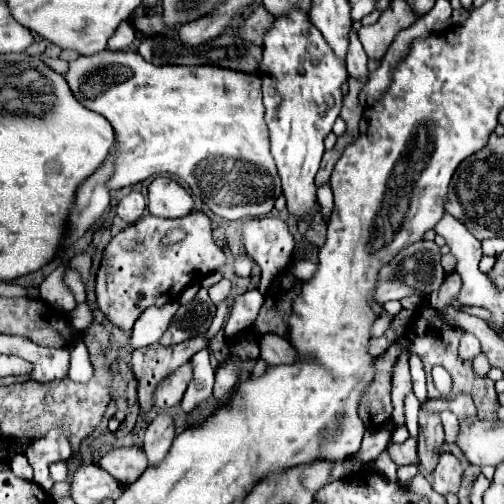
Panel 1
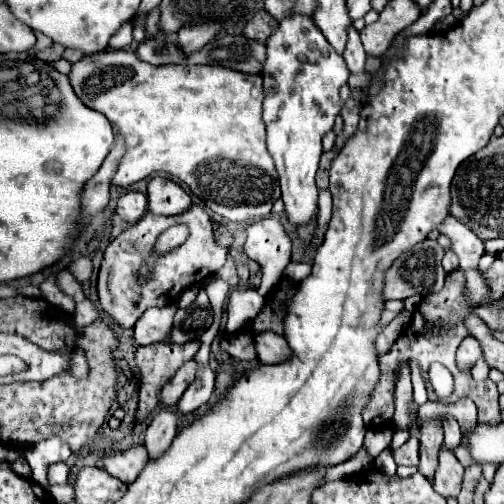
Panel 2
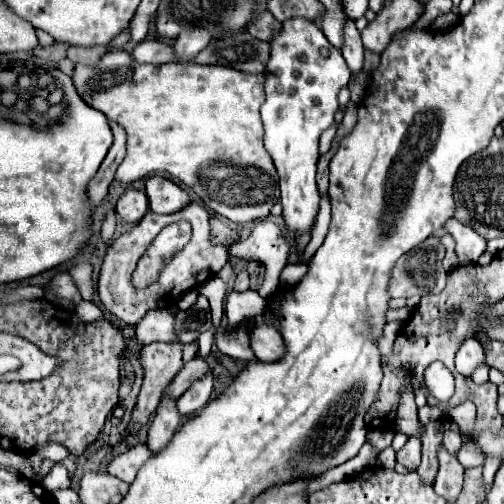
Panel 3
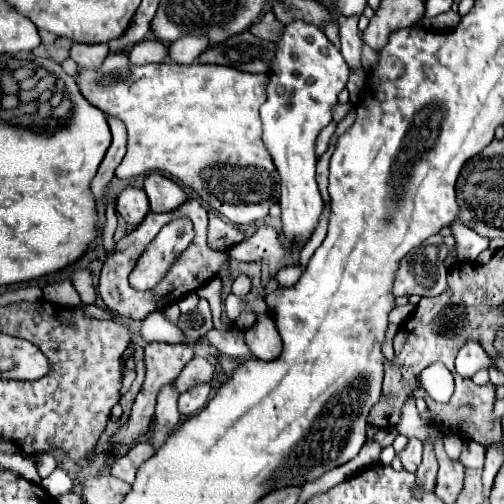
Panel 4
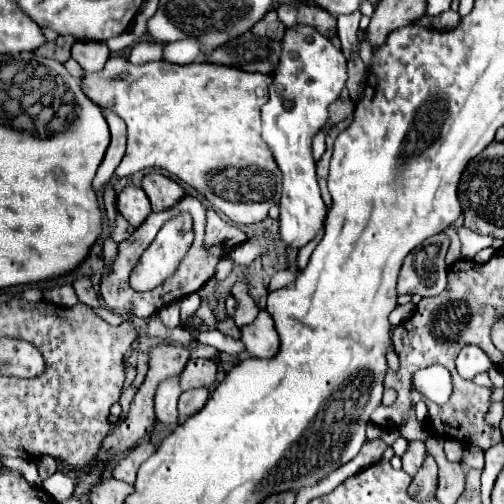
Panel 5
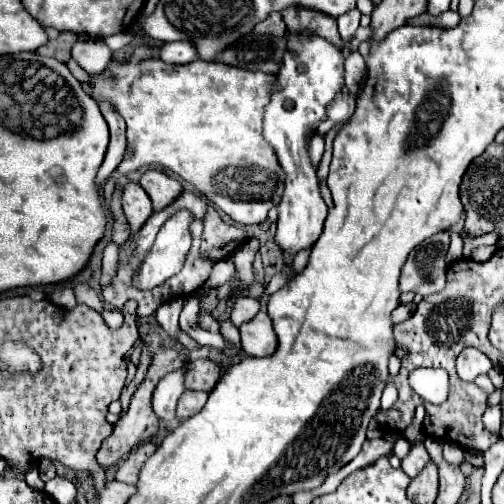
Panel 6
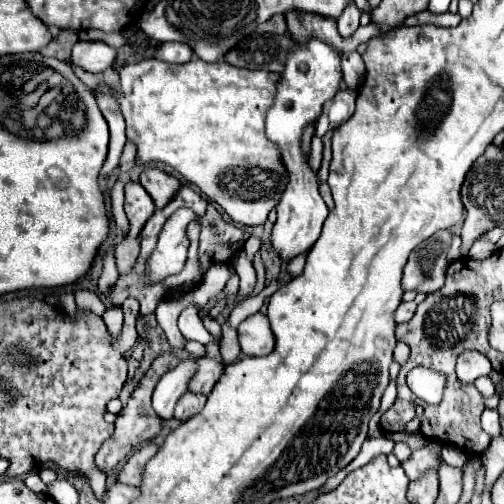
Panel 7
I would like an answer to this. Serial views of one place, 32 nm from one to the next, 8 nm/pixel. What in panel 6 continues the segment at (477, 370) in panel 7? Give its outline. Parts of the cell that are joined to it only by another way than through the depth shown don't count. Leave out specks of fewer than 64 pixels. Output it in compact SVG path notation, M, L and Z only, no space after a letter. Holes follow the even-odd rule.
M464 348L456 360L456 372L464 382L474 382L476 376L488 374L492 368L492 362L486 354L482 354L476 348Z

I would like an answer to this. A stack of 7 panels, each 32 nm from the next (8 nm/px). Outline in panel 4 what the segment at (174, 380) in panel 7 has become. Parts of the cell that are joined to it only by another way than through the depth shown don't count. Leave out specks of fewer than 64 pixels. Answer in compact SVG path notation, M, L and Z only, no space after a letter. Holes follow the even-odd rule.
M174 382L166 384L166 388L160 390L156 400L156 416L154 416L154 430L152 430L152 446L160 448L164 440L170 436L170 432L180 424L180 412L176 408L180 392L172 388Z

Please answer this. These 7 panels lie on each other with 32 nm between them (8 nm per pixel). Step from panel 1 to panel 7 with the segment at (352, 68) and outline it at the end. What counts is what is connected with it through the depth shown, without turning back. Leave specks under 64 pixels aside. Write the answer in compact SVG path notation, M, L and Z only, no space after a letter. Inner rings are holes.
M352 2L352 4L348 4L348 8L344 8L344 12L340 14L340 18L336 20L336 22L338 22L338 32L340 32L340 36L344 36L344 38L352 36L352 34L356 32L356 28L360 26L358 20L360 20L360 10L358 10L356 4Z

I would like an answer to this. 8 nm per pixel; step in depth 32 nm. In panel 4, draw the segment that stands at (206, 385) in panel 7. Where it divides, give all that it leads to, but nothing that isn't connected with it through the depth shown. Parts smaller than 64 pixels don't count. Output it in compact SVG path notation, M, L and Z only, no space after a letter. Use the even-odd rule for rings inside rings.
M192 358L184 366L180 376L176 378L176 388L180 392L186 392L188 388L192 388L196 384L212 382L212 378L214 378L214 364L210 364L206 358Z

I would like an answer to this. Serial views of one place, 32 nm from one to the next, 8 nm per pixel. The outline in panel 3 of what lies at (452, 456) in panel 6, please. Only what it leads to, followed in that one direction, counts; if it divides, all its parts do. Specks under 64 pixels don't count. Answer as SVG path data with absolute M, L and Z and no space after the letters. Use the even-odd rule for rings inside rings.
M448 422L444 424L444 440L442 440L444 448L448 450L450 456L456 456L460 446L462 446L462 434L458 430L458 426L454 422Z

